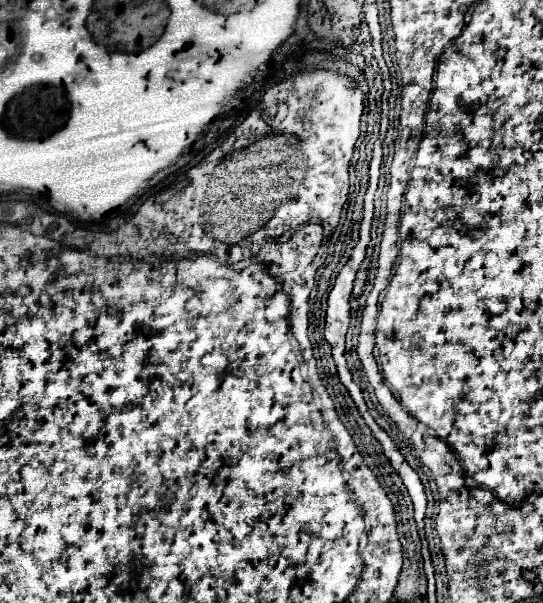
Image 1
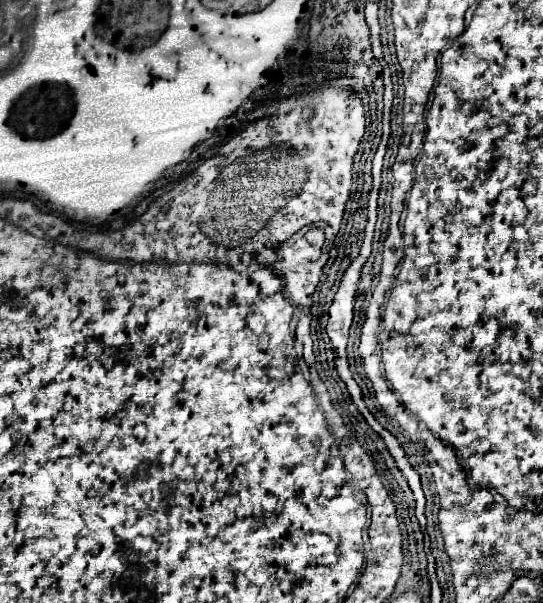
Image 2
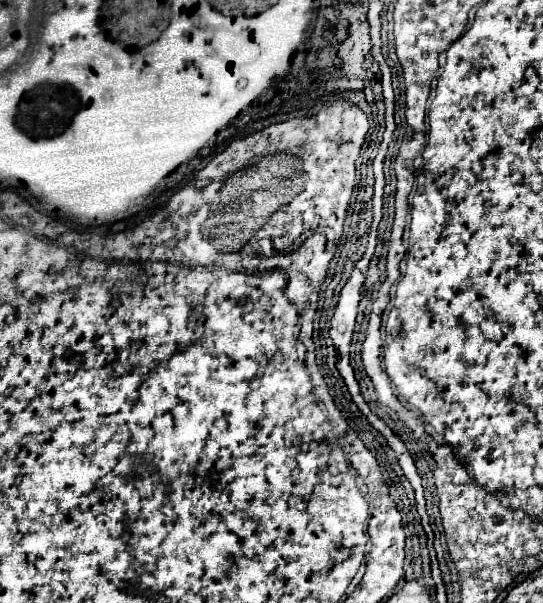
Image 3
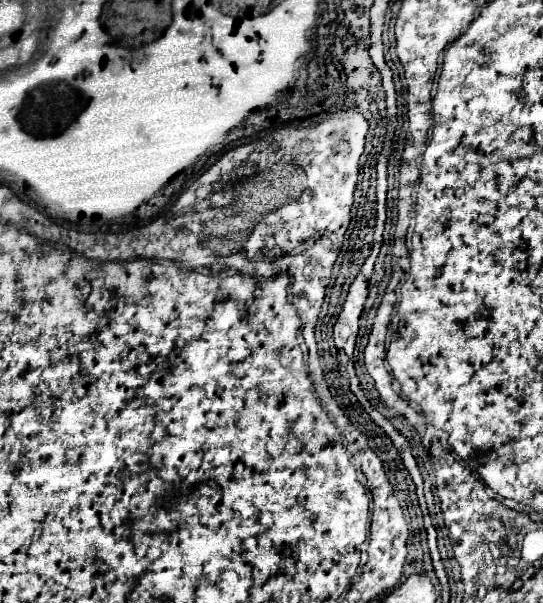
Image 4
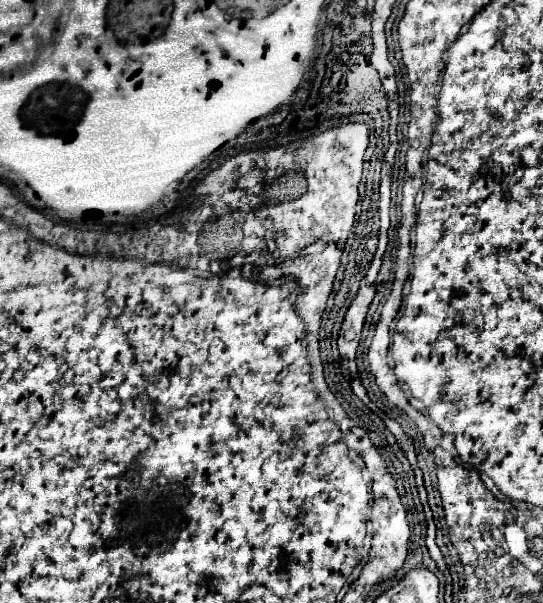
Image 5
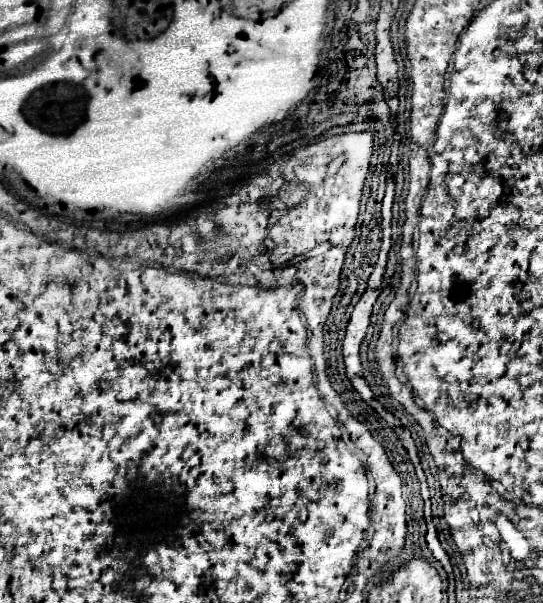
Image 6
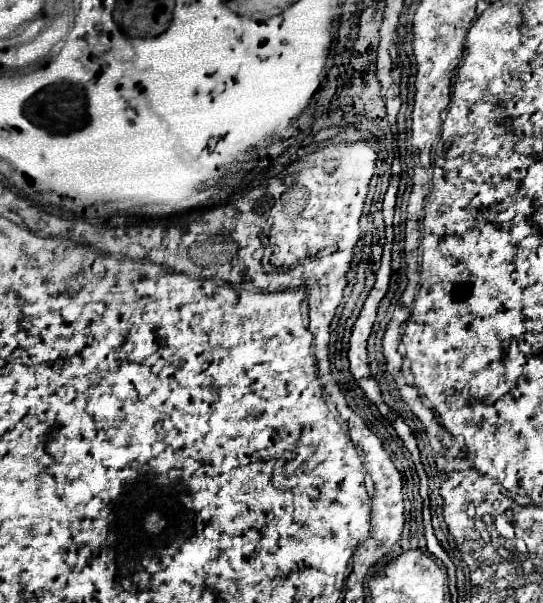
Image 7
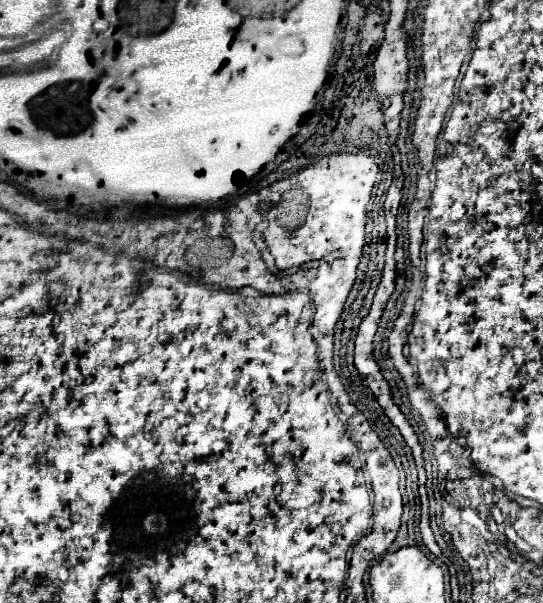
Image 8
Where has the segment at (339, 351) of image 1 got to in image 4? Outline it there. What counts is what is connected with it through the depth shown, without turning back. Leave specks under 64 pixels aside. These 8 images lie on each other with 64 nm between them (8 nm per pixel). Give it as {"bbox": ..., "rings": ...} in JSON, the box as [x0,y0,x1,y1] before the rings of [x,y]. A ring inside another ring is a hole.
{"bbox":[334,234,382,358],"rings":[[[376,234],[372,254],[364,262],[358,278],[352,282],[348,298],[346,298],[346,302],[342,306],[342,314],[340,314],[340,318],[338,318],[336,326],[334,326],[336,348],[344,350],[350,358],[354,354],[354,344],[356,344],[356,338],[358,338],[358,322],[360,322],[360,314],[362,314],[366,298],[368,298],[368,280],[370,280],[370,276],[374,272],[374,262],[376,262],[376,256],[380,252],[380,246],[382,246],[382,236]]]}

